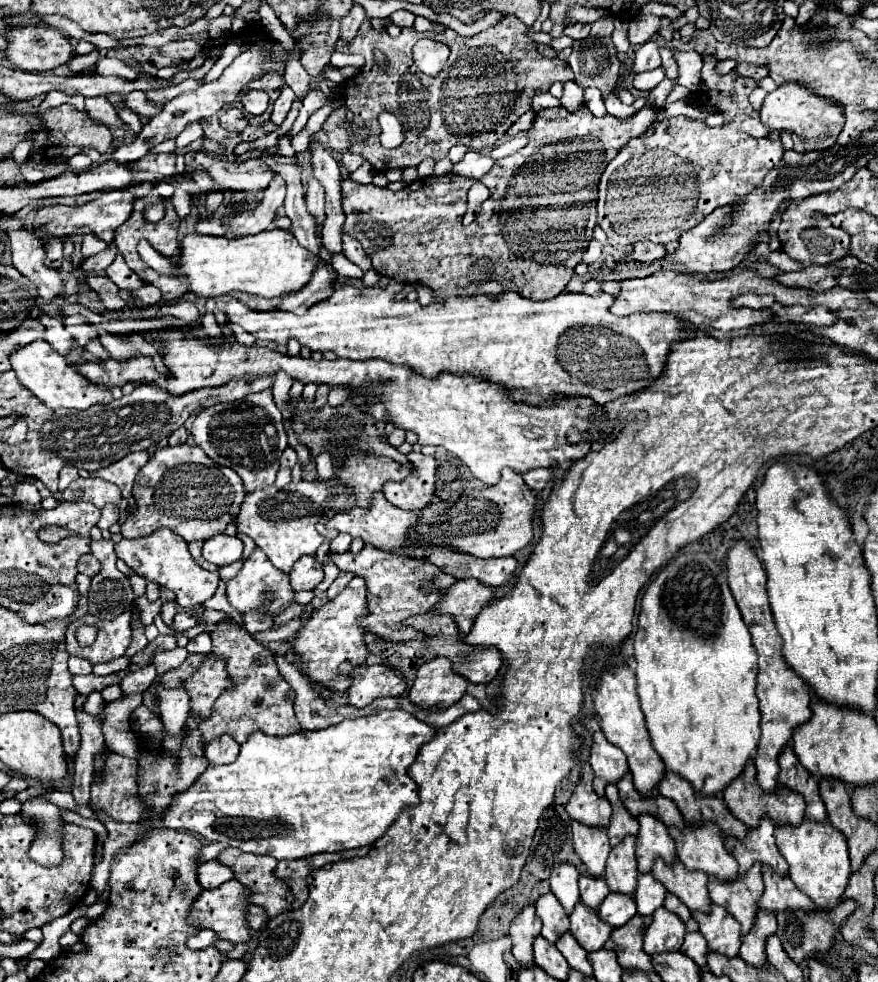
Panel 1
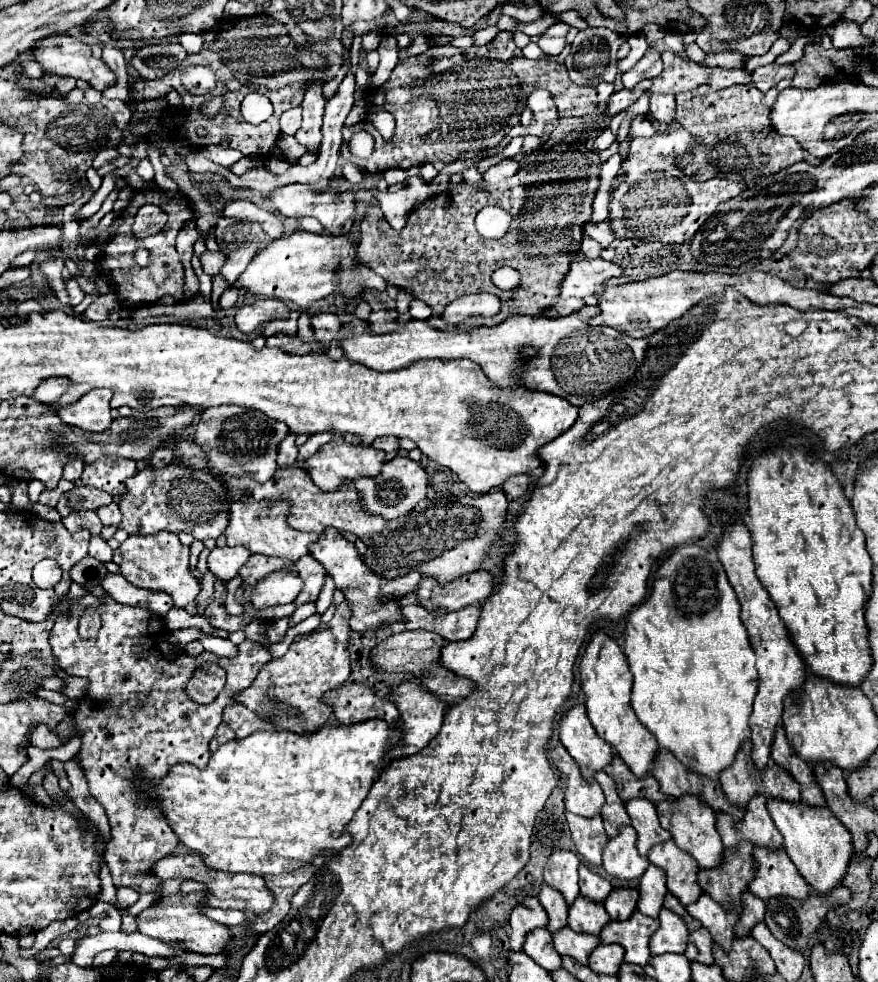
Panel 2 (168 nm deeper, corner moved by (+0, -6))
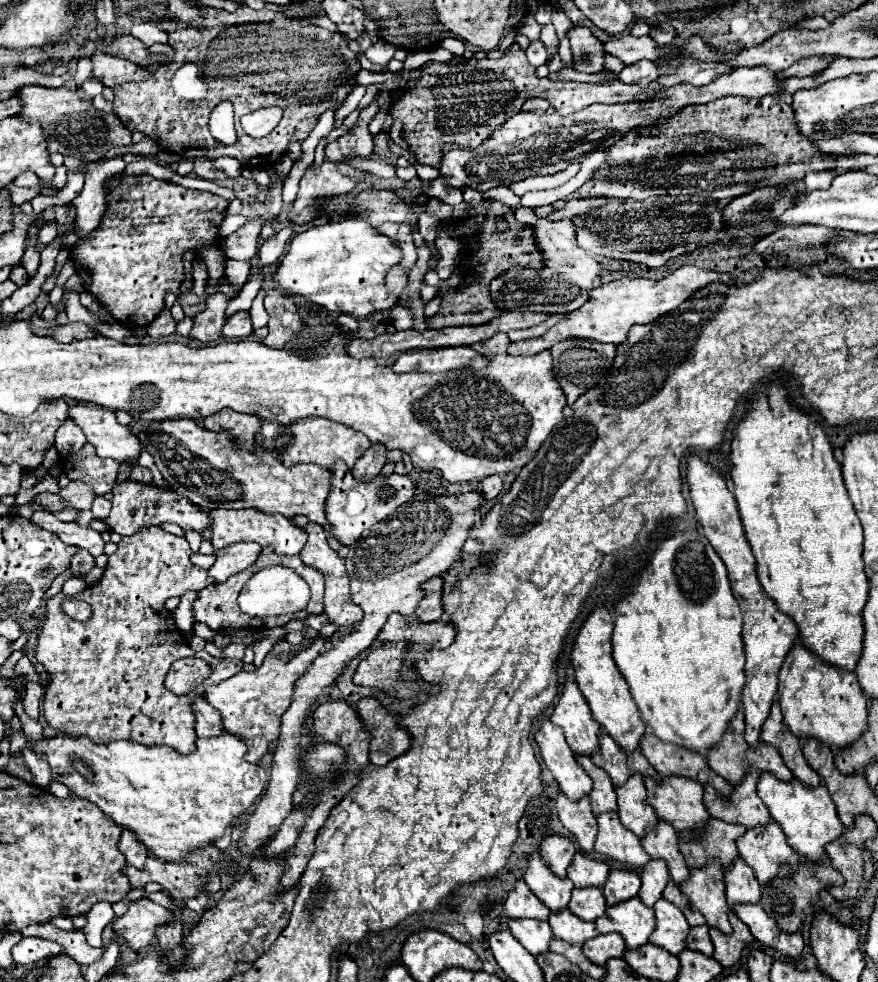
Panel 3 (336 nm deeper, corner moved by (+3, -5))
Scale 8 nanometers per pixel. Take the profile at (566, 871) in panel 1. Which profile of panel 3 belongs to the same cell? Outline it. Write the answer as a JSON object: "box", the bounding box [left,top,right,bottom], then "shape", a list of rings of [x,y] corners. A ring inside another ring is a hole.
{"box":[540,834,576,878],"shape":[[[554,834],[552,838],[544,838],[540,848],[542,848],[544,860],[550,864],[554,874],[560,876],[560,878],[566,878],[566,868],[570,866],[570,860],[576,854],[576,848],[574,848],[572,840]]]}

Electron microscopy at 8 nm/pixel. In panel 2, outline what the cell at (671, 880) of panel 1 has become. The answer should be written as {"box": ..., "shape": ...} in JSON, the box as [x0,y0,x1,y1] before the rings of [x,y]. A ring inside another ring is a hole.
{"box":[649,841,701,907],"shape":[[[673,841],[655,845],[649,851],[649,861],[663,869],[667,875],[667,889],[671,895],[679,897],[683,907],[695,903],[701,897],[701,887],[697,883],[699,867],[685,851],[681,851]]]}

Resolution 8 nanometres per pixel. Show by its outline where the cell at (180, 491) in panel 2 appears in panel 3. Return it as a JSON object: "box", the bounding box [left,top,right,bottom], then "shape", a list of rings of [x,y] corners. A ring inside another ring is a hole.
{"box":[104,480,210,536],"shape":[[[124,480],[112,488],[112,494],[114,494],[112,510],[108,518],[104,518],[104,524],[108,526],[108,530],[120,536],[132,536],[144,526],[160,526],[164,522],[174,522],[184,530],[196,530],[196,532],[204,532],[210,526],[210,518],[206,512],[198,510],[184,496],[178,496],[170,488],[160,490],[152,484],[138,484],[132,480]]]}

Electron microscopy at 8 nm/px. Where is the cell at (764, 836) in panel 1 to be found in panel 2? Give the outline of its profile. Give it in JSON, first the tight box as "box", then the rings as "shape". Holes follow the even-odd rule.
{"box":[717,797,783,849],"shape":[[[765,797],[751,799],[751,803],[739,823],[737,823],[737,819],[731,819],[729,815],[719,815],[717,829],[723,839],[729,833],[731,839],[725,839],[727,847],[737,847],[741,841],[751,841],[755,847],[769,847],[769,849],[783,847],[783,837],[779,835],[773,819],[769,817]]]}

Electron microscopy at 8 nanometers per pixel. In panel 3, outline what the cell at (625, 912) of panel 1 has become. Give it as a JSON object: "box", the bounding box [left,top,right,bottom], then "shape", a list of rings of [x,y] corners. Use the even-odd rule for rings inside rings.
{"box":[602,870,640,906],"shape":[[[612,870],[602,888],[608,906],[630,900],[632,896],[638,894],[638,890],[640,890],[640,876],[634,870]]]}

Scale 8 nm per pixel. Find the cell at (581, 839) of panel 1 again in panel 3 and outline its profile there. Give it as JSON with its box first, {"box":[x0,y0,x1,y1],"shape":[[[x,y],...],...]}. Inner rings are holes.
{"box":[556,792,598,852],"shape":[[[560,792],[556,796],[556,810],[558,810],[560,822],[576,836],[582,850],[592,852],[598,824],[596,824],[596,818],[592,814],[592,808],[590,808],[590,798],[584,796],[580,800],[568,800]]]}

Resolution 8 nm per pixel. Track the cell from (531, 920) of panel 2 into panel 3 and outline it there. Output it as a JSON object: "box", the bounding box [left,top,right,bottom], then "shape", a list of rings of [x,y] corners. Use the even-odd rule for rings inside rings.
{"box":[504,882,550,920],"shape":[[[516,882],[516,886],[508,892],[504,908],[506,908],[508,918],[548,920],[550,916],[550,910],[528,890],[524,882]]]}

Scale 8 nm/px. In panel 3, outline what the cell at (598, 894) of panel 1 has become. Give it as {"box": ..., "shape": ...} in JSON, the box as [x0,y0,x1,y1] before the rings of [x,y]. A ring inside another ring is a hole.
{"box":[568,852,610,888],"shape":[[[578,852],[568,866],[568,878],[574,882],[576,888],[586,888],[586,886],[602,888],[608,878],[608,872],[610,866],[604,860],[590,858],[584,852]]]}

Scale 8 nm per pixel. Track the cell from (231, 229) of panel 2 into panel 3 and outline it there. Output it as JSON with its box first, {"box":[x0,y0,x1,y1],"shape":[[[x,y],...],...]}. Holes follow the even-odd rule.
{"box":[190,292,228,342],"shape":[[[218,292],[208,296],[208,308],[194,318],[190,338],[200,342],[216,342],[220,338],[222,326],[226,324],[226,318],[224,318],[226,306],[228,306],[228,298],[224,294]]]}

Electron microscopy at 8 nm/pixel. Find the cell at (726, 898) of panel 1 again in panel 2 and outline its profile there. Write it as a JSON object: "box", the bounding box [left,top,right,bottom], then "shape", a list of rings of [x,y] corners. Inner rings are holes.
{"box":[699,841,757,915],"shape":[[[743,841],[739,845],[739,851],[725,849],[725,859],[719,867],[699,871],[699,885],[709,897],[723,905],[723,909],[741,915],[741,895],[747,891],[755,873],[757,867],[753,861],[753,845],[749,841]]]}

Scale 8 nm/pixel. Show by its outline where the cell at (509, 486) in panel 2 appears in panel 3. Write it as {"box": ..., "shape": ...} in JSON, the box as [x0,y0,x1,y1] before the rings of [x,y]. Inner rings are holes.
{"box":[476,476,502,500],"shape":[[[488,476],[488,478],[480,480],[476,484],[476,490],[482,494],[482,498],[494,500],[502,490],[502,476]]]}

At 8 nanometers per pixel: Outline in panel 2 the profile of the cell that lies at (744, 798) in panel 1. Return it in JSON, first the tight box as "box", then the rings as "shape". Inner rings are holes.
{"box":[719,741,801,809],"shape":[[[749,741],[743,743],[743,747],[739,749],[733,765],[729,769],[725,769],[719,777],[721,781],[721,787],[723,787],[723,793],[725,797],[741,807],[741,809],[747,809],[749,801],[755,797],[755,795],[763,795],[763,797],[779,797],[787,803],[799,803],[801,801],[801,793],[799,793],[799,783],[795,779],[791,779],[791,775],[787,771],[783,771],[781,767],[777,765],[769,765],[767,771],[757,771],[753,761],[751,761],[751,749],[749,749]]]}

